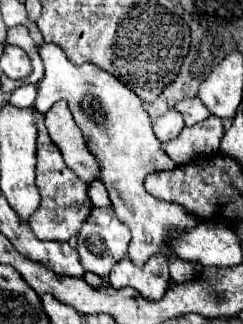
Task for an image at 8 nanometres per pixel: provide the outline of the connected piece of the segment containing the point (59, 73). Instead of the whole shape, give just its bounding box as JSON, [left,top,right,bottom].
[34,44,202,282]

